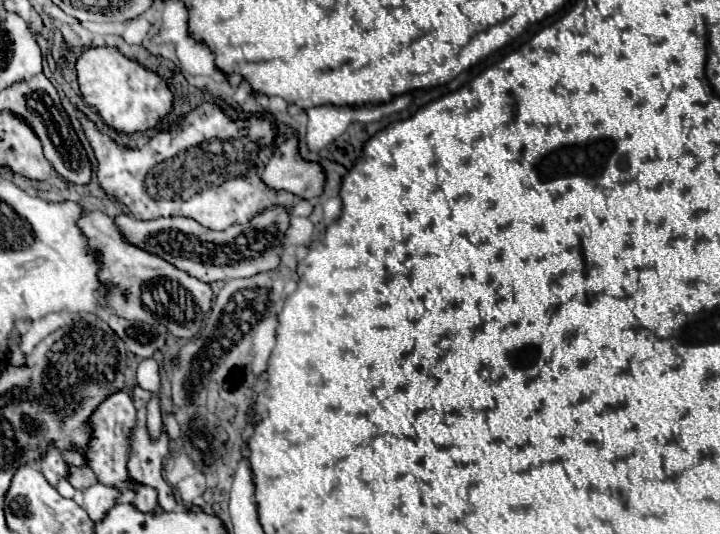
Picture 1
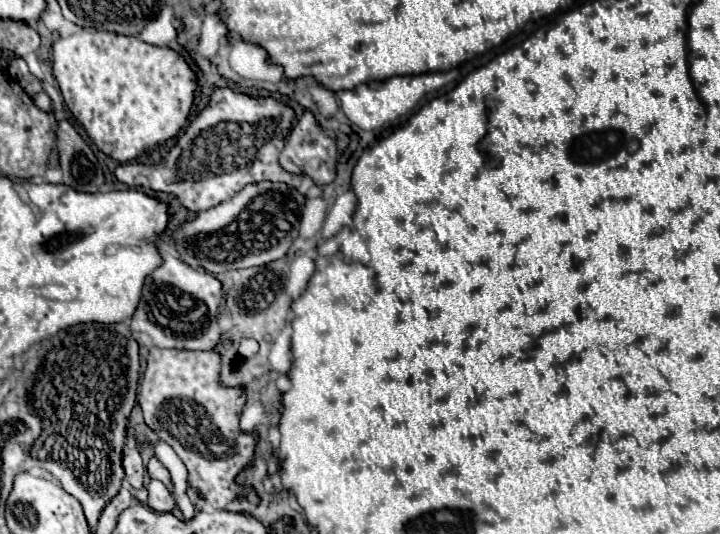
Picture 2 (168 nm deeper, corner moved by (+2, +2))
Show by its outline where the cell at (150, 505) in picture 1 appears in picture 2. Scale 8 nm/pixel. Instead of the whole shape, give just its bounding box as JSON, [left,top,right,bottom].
[146,479,174,511]

